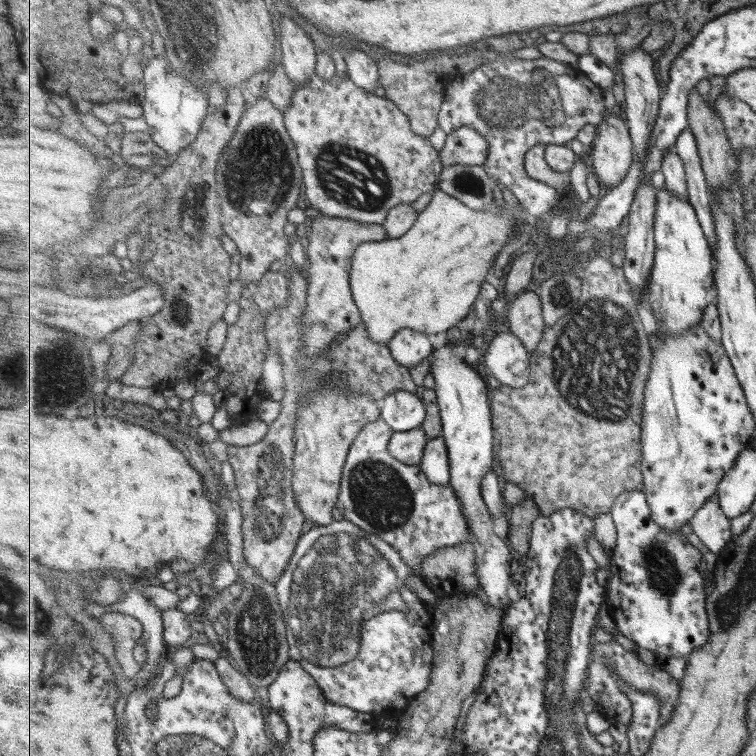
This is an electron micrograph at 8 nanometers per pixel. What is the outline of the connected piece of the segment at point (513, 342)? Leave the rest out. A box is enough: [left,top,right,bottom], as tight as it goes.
[483,331,531,388]

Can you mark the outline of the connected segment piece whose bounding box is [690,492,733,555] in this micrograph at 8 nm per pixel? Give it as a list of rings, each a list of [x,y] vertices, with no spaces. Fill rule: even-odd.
[[[718,492],[711,495],[711,499],[707,499],[707,503],[699,508],[690,524],[701,542],[715,555],[733,541],[731,522],[721,507]]]

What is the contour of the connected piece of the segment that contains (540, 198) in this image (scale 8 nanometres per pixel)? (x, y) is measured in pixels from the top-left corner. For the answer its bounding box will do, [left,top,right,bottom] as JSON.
[471,50,606,217]

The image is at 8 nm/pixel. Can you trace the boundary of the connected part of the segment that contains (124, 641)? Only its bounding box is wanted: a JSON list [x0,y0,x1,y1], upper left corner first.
[98,612,144,678]

